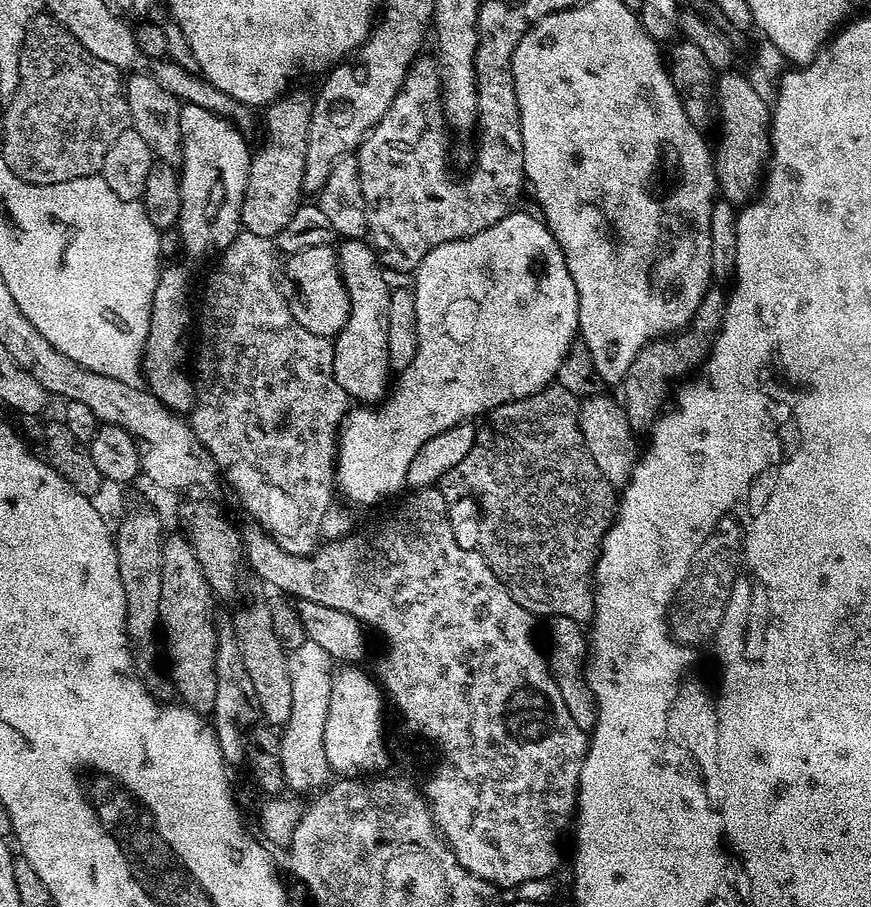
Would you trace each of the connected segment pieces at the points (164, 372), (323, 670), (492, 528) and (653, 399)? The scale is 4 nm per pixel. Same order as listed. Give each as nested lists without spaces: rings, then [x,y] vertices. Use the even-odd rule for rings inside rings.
[[[169,263],[154,286],[150,330],[144,347],[143,383],[162,406],[177,414],[188,414],[196,403],[194,380],[190,375],[190,340],[188,344],[188,323],[191,320],[193,323],[194,308],[188,305],[188,272],[178,263]]]
[[[305,639],[302,646],[288,652],[287,670],[293,705],[290,708],[290,718],[281,731],[279,761],[282,762],[285,785],[290,790],[318,790],[331,779],[332,771],[325,750],[325,726],[334,675],[332,666],[334,659],[310,639]]]
[[[553,382],[526,398],[511,400],[502,406],[493,408],[491,412],[487,413],[484,422],[484,425],[482,423],[479,425],[476,441],[470,450],[470,454],[466,454],[466,458],[462,458],[462,462],[458,462],[458,466],[454,466],[454,470],[450,470],[450,474],[441,478],[438,485],[442,498],[446,498],[448,517],[452,519],[454,538],[458,538],[458,542],[462,545],[469,544],[475,548],[494,570],[496,577],[506,586],[506,590],[510,590],[514,602],[518,602],[518,606],[522,606],[527,612],[532,613],[533,617],[565,616],[581,622],[591,621],[596,615],[596,598],[594,595],[596,558],[600,555],[604,536],[608,533],[612,521],[618,515],[618,492],[614,485],[604,477],[602,470],[598,470],[594,458],[590,458],[590,450],[586,450],[586,442],[582,438],[582,430],[580,429],[578,398],[573,392],[563,388],[559,382]],[[471,504],[477,504],[484,517],[477,524],[472,524],[468,528],[468,520],[464,517],[464,508],[470,507]]]
[[[710,290],[704,295],[687,328],[667,338],[652,340],[640,351],[638,358],[634,358],[630,370],[622,381],[624,412],[633,430],[651,429],[657,416],[661,415],[662,409],[669,403],[668,380],[683,381],[689,374],[695,373],[712,353],[728,305],[725,293],[716,291]]]

